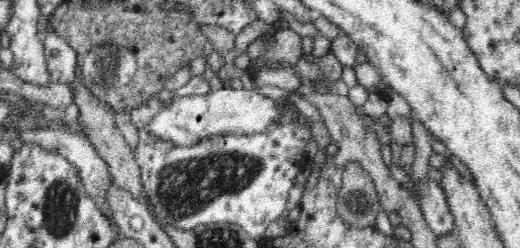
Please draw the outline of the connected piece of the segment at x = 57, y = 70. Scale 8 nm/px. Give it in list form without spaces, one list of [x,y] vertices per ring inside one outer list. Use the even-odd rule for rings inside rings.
[[[52,31],[45,33],[42,42],[51,83],[76,82],[77,53],[65,39]]]

